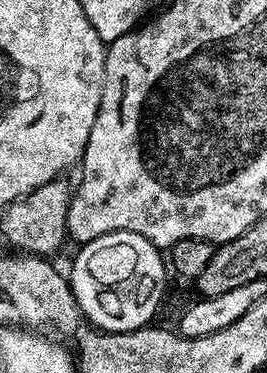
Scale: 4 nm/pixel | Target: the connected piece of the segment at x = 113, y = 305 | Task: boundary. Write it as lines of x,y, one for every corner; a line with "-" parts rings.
109,232
100,238
96,238
92,242
81,245
77,251
78,253
74,256
74,269
72,269
71,272
68,272
68,279
71,288
74,290
74,297
82,311
83,317
85,317
93,327
100,328
104,332
131,332
137,328
147,327
147,325
153,321
150,319
153,318
154,311
157,310
158,303
162,300
162,291
166,288
166,272
168,276
168,264
160,249
152,242
148,242
148,238
140,238
140,234
132,234
131,232

